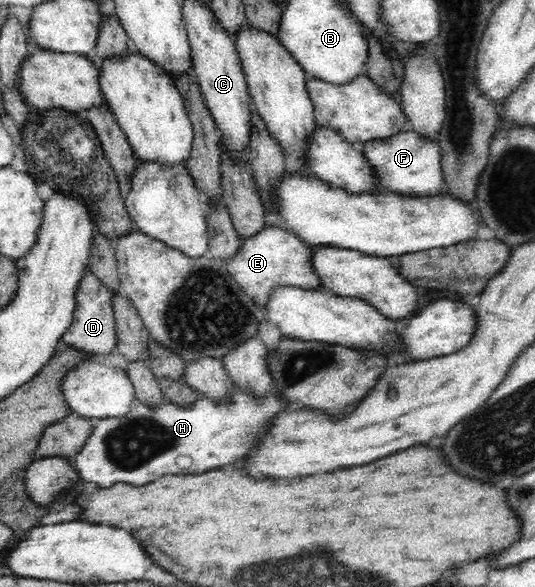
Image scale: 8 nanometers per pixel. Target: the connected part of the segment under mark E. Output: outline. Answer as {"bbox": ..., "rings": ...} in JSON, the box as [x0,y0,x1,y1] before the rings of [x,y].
{"bbox":[225,223,320,313],"rings":[[[267,223],[258,234],[241,240],[239,252],[228,258],[225,265],[262,313],[268,304],[270,292],[276,286],[296,286],[304,290],[320,287],[320,279],[312,266],[312,250],[297,234],[292,234],[282,226]]]}

